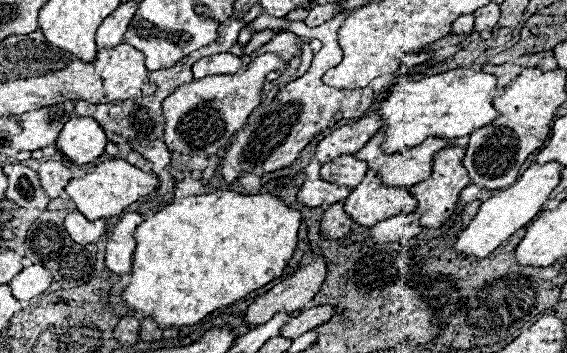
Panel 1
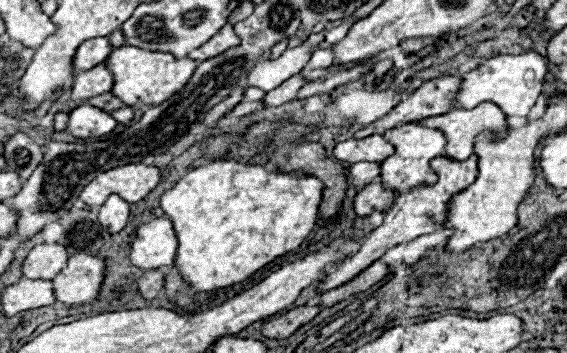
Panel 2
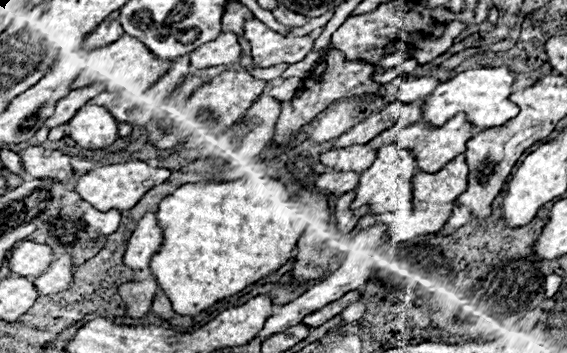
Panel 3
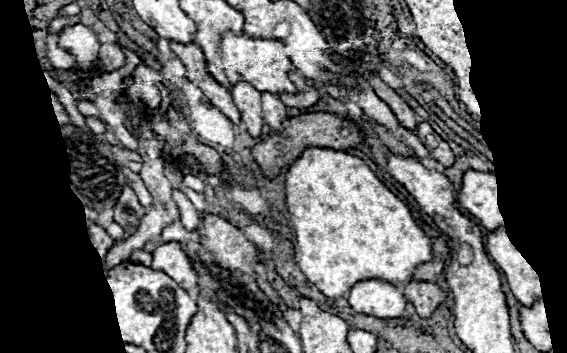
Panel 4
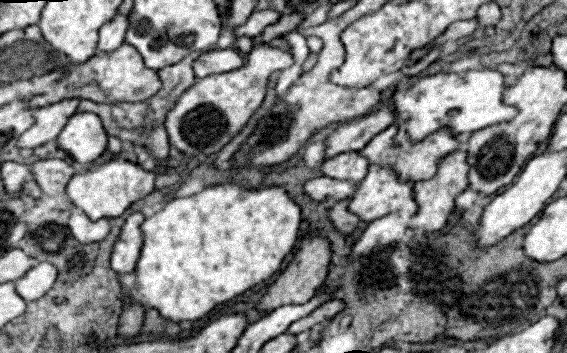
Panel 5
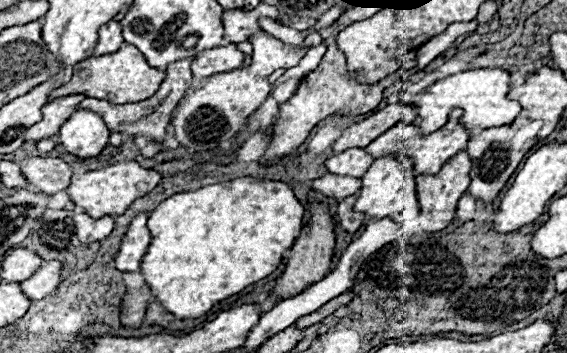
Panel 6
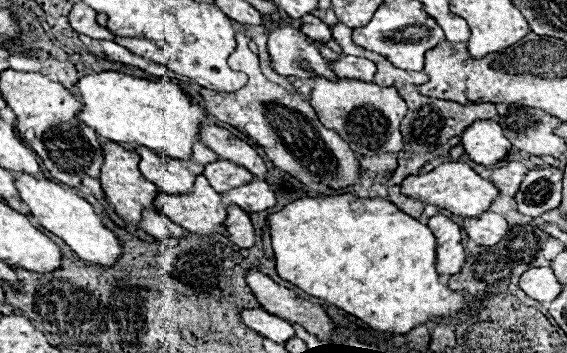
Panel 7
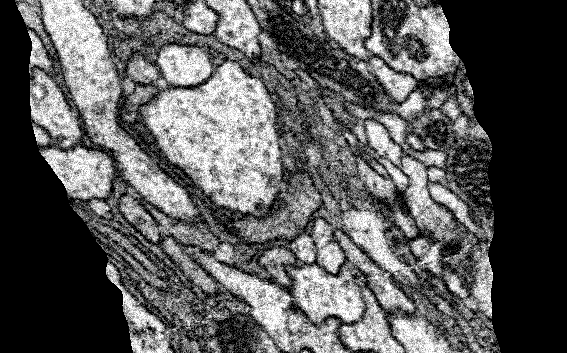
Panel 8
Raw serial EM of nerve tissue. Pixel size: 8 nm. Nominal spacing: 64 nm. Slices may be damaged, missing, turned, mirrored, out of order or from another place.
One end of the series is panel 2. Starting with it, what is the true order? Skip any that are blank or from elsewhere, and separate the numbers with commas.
2, 8, 4, 3, 6, 5, 1, 7

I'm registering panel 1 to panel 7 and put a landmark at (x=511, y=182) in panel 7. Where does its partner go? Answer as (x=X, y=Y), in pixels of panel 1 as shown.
(x=55, y=182)

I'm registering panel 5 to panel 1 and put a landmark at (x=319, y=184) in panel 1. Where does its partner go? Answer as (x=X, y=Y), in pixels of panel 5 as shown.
(x=319, y=184)

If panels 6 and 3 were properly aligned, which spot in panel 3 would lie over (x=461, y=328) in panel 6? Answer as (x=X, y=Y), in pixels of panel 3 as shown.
(x=462, y=336)

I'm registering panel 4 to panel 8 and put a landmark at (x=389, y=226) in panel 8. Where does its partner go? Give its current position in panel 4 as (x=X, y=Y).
(x=181, y=121)

